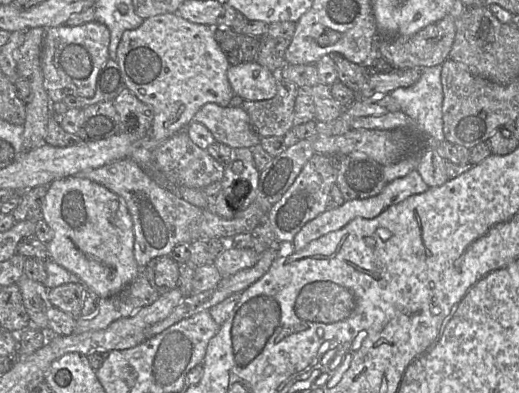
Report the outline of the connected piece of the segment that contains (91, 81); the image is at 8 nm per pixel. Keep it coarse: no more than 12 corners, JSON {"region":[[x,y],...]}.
{"region":[[109,28],[45,29],[41,69],[51,103],[94,96]]}

